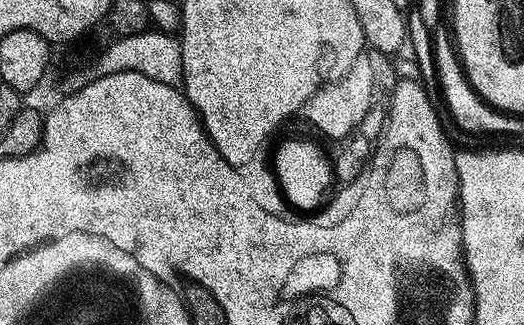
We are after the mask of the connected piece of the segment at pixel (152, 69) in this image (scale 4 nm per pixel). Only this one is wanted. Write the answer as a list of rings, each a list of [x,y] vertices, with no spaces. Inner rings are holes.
[[[149,28],[143,30],[141,34],[125,38],[116,36],[111,40],[113,42],[89,66],[80,66],[77,70],[61,76],[59,91],[61,95],[78,92],[82,88],[86,88],[86,84],[90,84],[102,76],[114,76],[114,72],[142,72],[142,76],[150,76],[150,80],[167,86],[179,87],[183,83],[182,48],[176,34],[163,34],[158,29]]]

